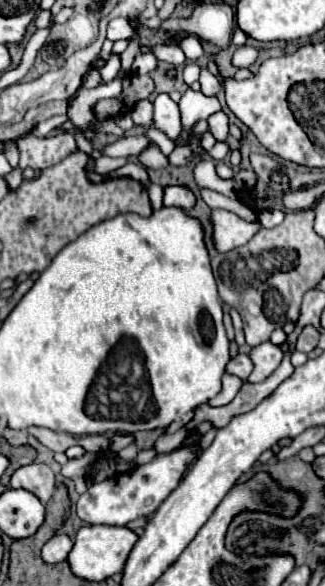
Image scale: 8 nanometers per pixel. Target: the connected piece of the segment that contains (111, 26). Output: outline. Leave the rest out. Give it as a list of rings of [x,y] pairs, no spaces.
[[[113,18],[107,24],[107,38],[109,40],[119,40],[119,38],[133,38],[133,30],[129,26],[127,18]]]

